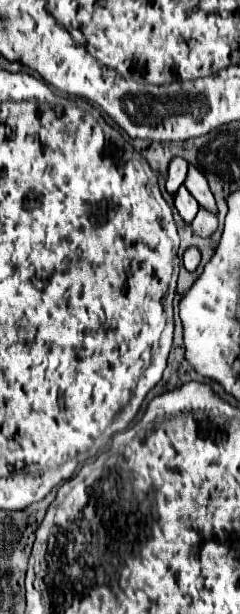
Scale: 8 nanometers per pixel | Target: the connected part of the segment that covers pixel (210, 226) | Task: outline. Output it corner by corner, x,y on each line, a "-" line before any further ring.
198,211
196,219
192,221
192,229
198,237
210,237
218,229
216,215
208,215
208,211

